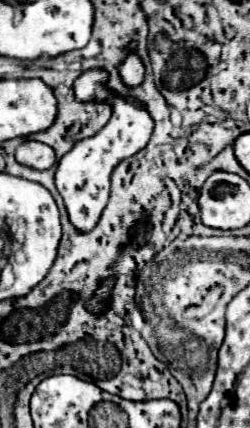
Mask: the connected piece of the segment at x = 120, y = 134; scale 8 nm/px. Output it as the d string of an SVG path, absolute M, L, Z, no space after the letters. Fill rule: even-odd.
M107 92L107 100L113 106L113 116L107 122L107 126L103 126L95 136L75 142L73 148L57 162L57 172L55 172L55 186L65 200L69 220L81 232L91 230L99 222L101 212L107 206L109 178L113 168L121 160L131 158L139 150L143 150L153 132L153 120L149 118L143 106L131 104L125 98L115 96L113 92Z

